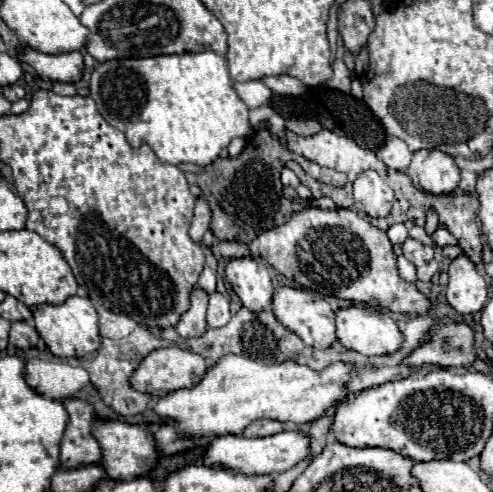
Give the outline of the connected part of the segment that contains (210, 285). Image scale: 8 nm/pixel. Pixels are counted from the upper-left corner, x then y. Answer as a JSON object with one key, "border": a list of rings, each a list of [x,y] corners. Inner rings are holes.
{"border":[[[202,246],[202,248],[204,248],[204,254],[206,254],[206,266],[204,266],[204,272],[200,274],[198,286],[204,288],[208,294],[212,294],[216,290],[216,258],[212,256],[208,246]]]}

